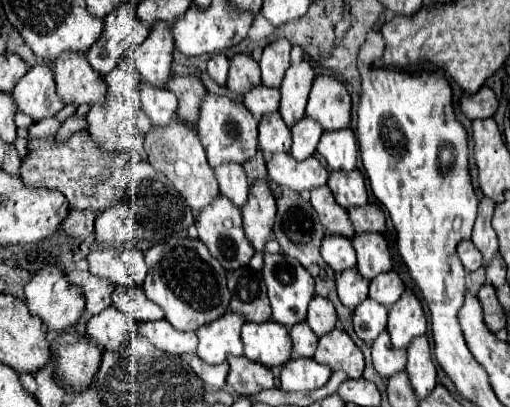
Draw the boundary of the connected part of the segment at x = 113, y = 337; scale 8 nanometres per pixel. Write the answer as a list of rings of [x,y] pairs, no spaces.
[[[108,307],[102,313],[90,317],[86,333],[98,341],[102,351],[114,351],[120,349],[122,343],[126,341],[128,333],[132,333],[136,327],[134,321],[126,317],[120,309]]]

